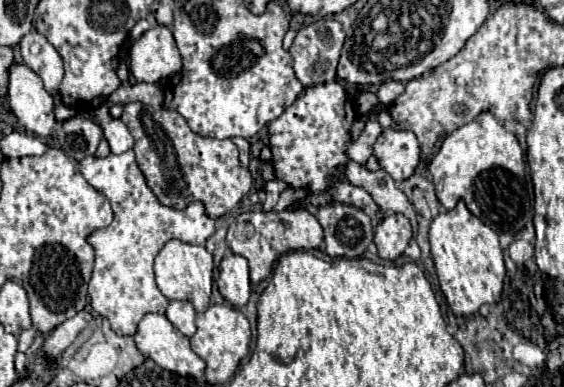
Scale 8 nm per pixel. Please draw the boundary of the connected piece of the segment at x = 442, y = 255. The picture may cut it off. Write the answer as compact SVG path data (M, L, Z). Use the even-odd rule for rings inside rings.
M458 201L452 211L440 213L432 221L430 249L440 287L456 317L476 315L484 303L492 305L498 301L506 277L498 235L490 227L486 227L478 217L470 215L464 201Z

